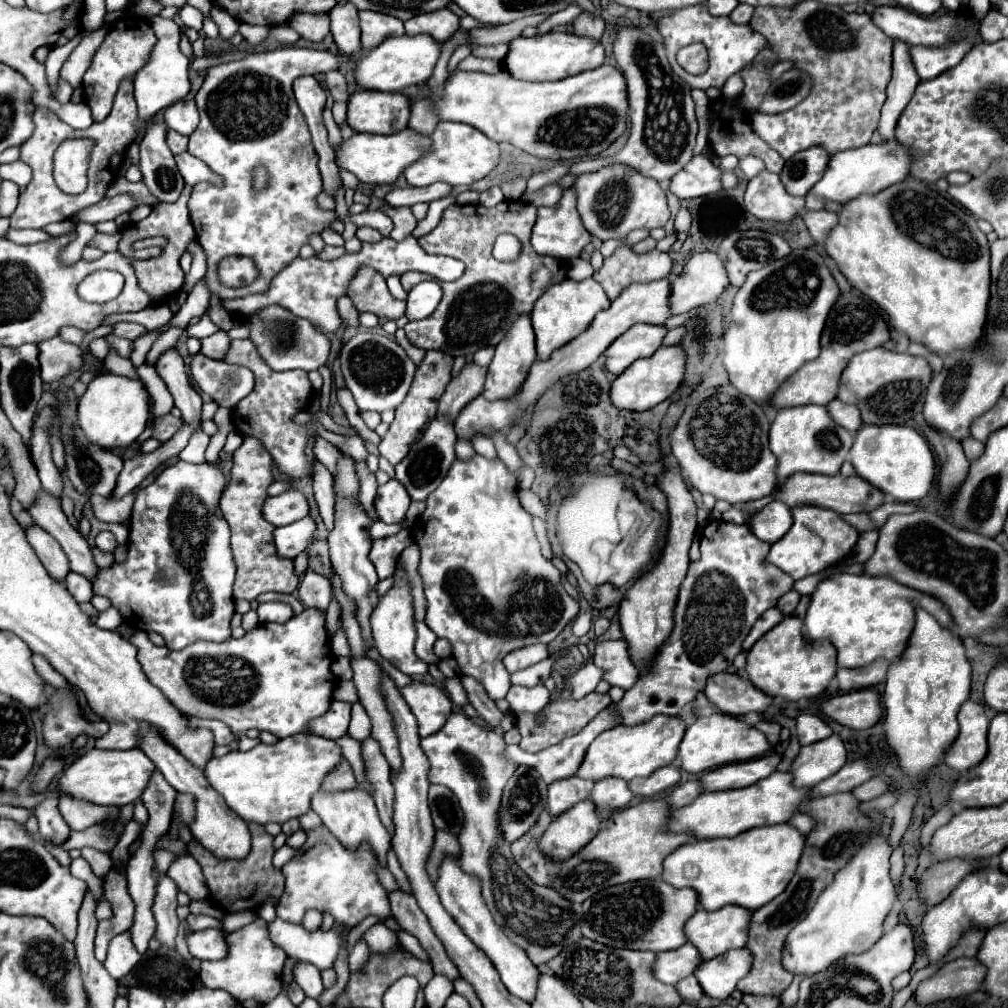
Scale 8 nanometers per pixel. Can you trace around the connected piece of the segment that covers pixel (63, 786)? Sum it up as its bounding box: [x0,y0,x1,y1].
[57,748,155,806]

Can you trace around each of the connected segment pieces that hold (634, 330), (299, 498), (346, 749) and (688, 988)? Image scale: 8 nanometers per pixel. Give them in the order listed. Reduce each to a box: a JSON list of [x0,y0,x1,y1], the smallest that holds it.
[[601,324,665,374],[263,490,309,526],[335,736,367,790],[675,976,703,1002]]

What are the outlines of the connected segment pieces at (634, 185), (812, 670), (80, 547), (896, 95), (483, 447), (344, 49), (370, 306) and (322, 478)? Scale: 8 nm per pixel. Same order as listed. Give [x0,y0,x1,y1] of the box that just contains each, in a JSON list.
[[573,164,669,240],[747,616,837,700],[29,490,97,580],[877,40,919,142],[473,436,497,460],[329,2,361,54],[347,266,405,320],[313,460,335,530]]

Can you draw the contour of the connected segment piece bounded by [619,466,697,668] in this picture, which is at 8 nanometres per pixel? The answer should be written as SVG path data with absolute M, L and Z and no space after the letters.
M667 466L665 472L657 478L657 486L667 496L667 510L669 510L669 530L667 530L667 544L661 552L659 562L645 572L641 578L633 582L633 586L625 592L621 606L619 606L619 622L625 640L629 642L629 650L633 656L633 662L637 666L647 668L651 658L655 656L657 648L667 640L667 636L673 630L673 608L677 600L679 584L683 582L687 568L689 568L689 546L695 536L697 528L697 506L695 500L681 476L679 470Z

